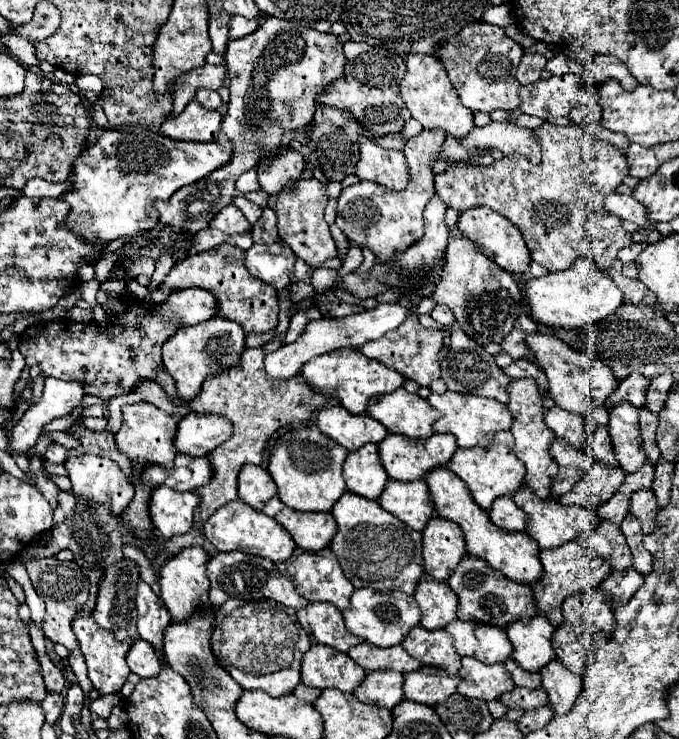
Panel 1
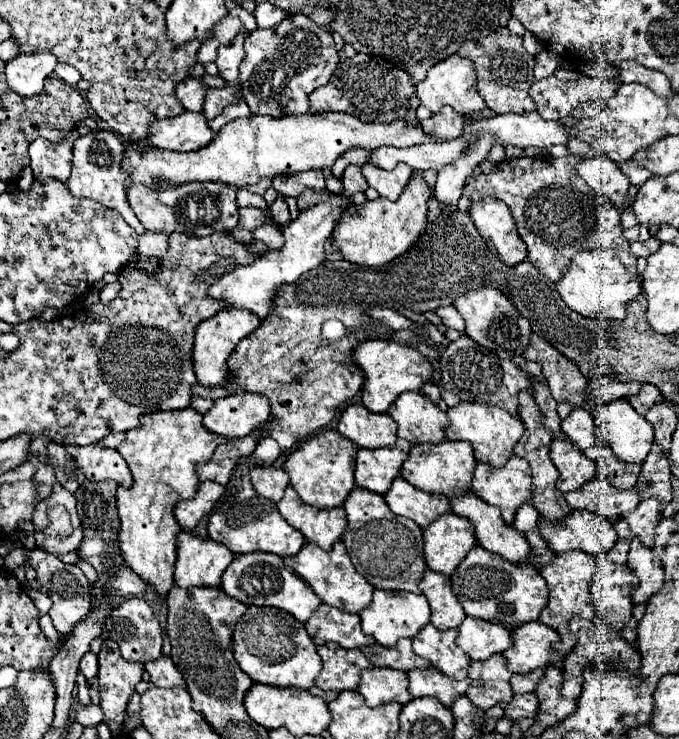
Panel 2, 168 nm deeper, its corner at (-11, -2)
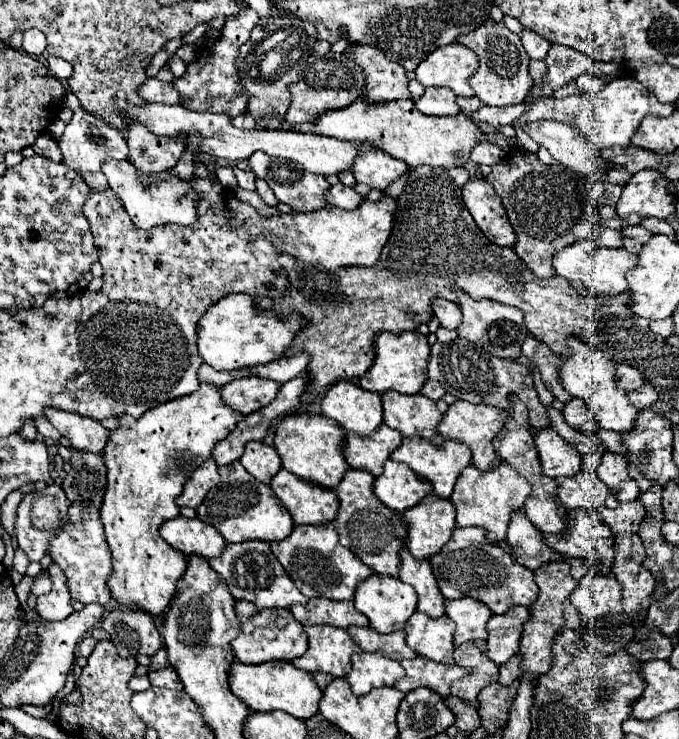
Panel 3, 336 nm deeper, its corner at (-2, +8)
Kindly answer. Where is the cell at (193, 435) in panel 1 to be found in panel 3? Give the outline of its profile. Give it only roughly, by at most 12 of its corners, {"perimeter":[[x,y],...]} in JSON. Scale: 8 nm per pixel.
{"perimeter":[[238,378],[222,386],[226,406],[248,416],[268,406],[278,382]]}

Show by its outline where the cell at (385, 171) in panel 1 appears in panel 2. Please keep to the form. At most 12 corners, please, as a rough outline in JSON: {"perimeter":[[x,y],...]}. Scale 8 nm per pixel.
{"perimeter":[[367,164],[363,176],[383,198],[397,200],[413,170],[397,164],[385,172]]}

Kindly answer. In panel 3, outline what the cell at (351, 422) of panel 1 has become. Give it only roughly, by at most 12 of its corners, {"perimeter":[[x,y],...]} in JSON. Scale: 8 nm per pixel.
{"perimeter":[[336,382],[322,414],[370,436],[382,424],[380,394]]}

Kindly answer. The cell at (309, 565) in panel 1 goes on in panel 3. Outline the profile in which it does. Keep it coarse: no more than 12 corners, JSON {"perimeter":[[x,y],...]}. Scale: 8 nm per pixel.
{"perimeter":[[334,524],[296,526],[272,552],[308,598],[352,600],[372,570]]}

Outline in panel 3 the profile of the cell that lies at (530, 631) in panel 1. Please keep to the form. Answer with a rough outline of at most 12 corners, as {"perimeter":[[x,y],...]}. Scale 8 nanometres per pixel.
{"perimeter":[[510,608],[488,622],[488,656],[504,664],[518,652],[530,610]]}

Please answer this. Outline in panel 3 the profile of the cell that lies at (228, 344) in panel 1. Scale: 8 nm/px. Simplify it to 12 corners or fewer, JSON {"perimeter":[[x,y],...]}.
{"perimeter":[[230,294],[198,322],[214,370],[278,360],[302,318],[284,322]]}

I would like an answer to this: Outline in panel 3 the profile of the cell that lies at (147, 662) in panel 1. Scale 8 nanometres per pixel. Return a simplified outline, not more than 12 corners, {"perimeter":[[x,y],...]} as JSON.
{"perimeter":[[168,666],[148,674],[152,686],[182,690],[178,674]]}

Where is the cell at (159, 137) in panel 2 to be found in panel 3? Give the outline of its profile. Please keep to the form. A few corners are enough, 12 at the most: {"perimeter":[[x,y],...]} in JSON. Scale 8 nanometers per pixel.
{"perimeter":[[142,122],[124,132],[130,162],[144,174],[170,170],[184,134],[156,136]]}

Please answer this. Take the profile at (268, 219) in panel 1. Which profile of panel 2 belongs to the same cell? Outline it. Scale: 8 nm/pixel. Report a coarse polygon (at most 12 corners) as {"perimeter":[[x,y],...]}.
{"perimeter":[[277,196],[269,208],[279,226],[289,222],[289,208],[283,196]]}

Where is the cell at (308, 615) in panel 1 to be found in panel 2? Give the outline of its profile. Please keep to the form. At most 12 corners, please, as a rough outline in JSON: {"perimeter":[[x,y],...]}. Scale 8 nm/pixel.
{"perimeter":[[327,604],[305,622],[315,644],[361,648],[363,634],[359,614]]}

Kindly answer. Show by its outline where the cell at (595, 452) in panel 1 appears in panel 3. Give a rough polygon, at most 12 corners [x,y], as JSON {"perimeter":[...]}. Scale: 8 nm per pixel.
{"perimeter":[[606,450],[598,476],[618,502],[636,500],[636,482],[622,454]]}

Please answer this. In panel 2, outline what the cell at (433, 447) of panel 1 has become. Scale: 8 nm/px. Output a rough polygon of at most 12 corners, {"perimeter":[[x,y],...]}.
{"perimeter":[[417,444],[401,476],[419,490],[463,496],[473,448]]}

